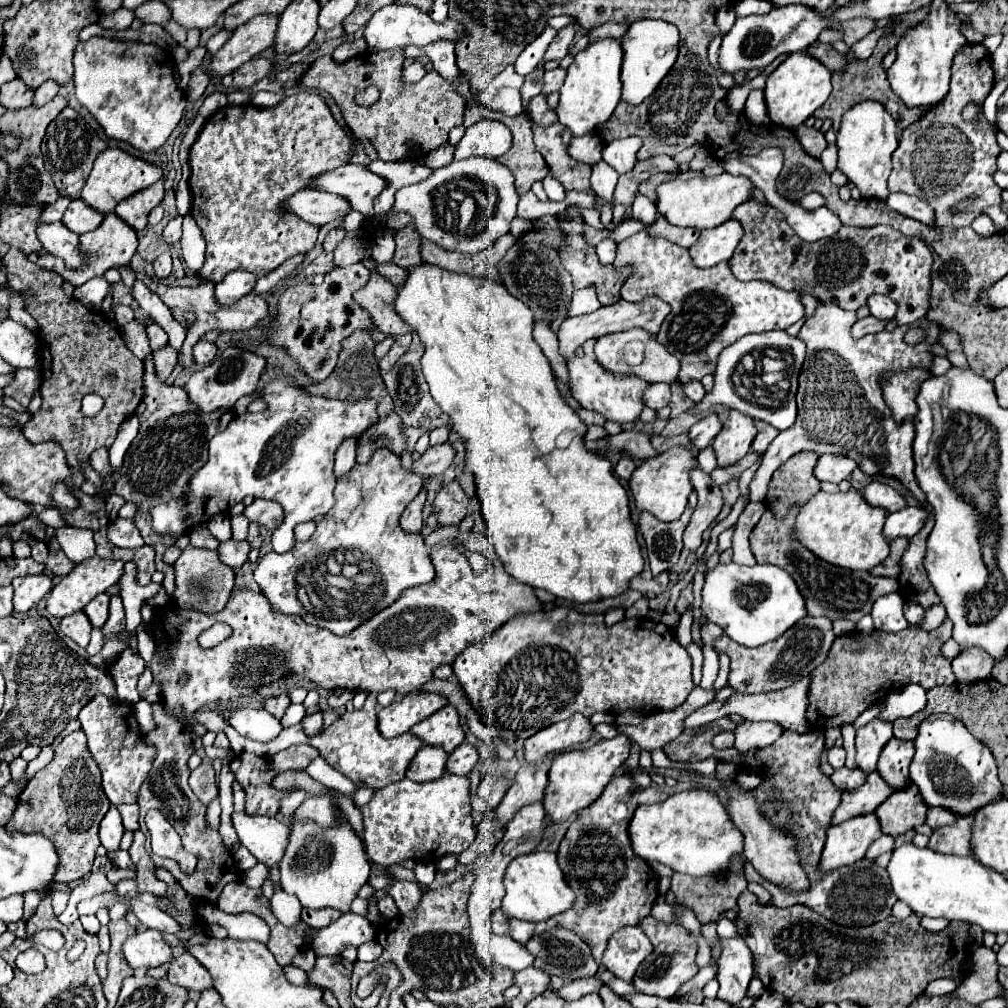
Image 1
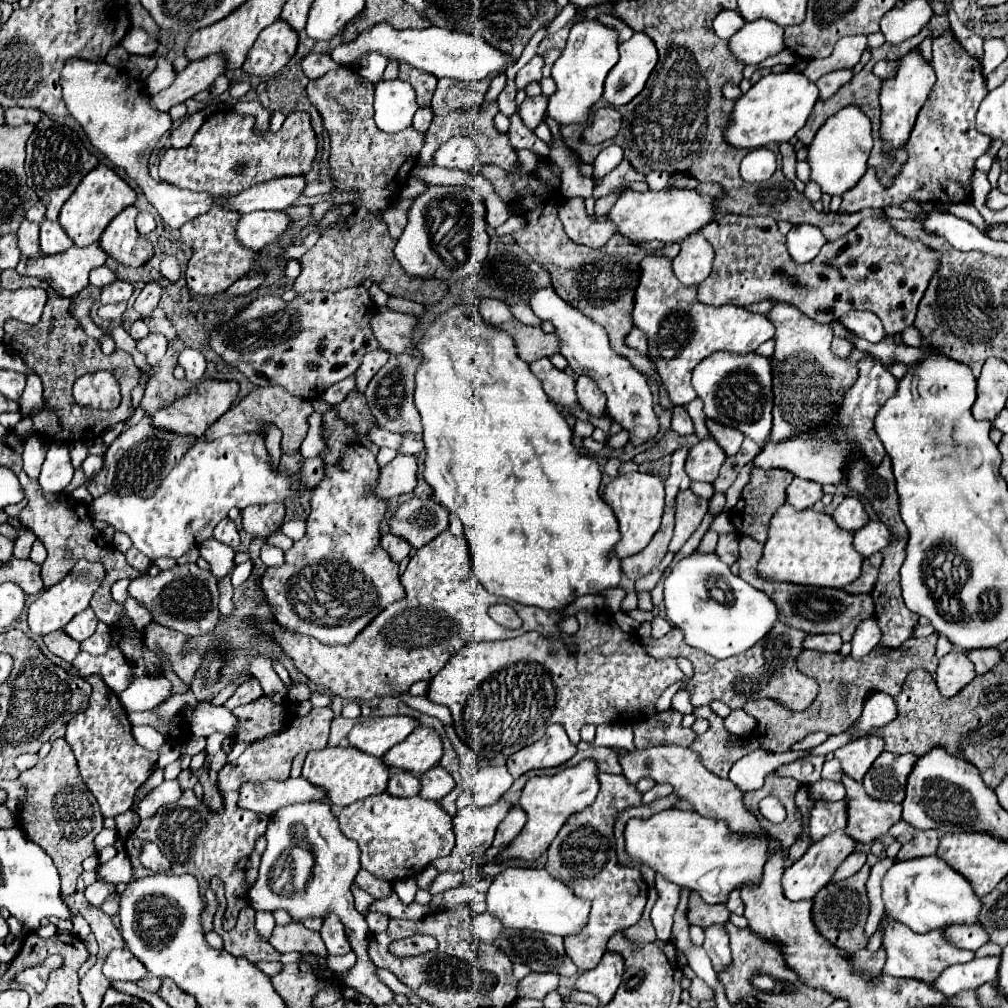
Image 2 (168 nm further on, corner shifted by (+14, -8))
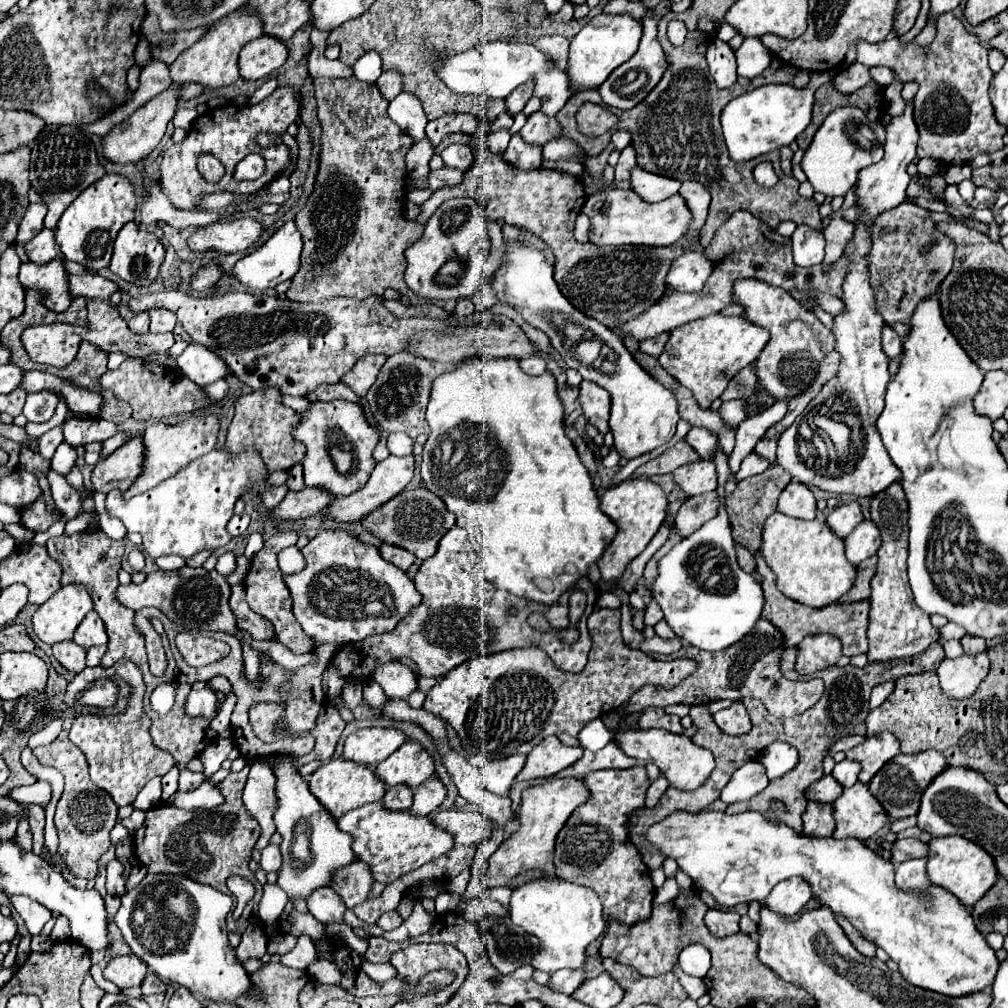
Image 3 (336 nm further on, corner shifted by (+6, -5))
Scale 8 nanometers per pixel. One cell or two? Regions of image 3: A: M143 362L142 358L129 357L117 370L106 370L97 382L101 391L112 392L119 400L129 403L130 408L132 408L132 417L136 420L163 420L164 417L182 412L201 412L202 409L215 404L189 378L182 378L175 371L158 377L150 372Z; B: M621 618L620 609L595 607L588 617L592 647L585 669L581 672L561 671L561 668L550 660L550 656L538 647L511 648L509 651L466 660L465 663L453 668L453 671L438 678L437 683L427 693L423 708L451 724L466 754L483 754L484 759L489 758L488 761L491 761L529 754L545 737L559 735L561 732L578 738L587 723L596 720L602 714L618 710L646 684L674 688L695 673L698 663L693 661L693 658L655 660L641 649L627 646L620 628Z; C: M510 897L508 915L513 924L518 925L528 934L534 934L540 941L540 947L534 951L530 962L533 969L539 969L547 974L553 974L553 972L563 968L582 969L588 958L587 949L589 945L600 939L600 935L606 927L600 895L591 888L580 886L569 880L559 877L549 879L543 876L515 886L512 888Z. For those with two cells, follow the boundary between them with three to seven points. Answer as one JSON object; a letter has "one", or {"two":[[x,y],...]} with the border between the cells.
{"A":"one","B":"one","C":"one"}

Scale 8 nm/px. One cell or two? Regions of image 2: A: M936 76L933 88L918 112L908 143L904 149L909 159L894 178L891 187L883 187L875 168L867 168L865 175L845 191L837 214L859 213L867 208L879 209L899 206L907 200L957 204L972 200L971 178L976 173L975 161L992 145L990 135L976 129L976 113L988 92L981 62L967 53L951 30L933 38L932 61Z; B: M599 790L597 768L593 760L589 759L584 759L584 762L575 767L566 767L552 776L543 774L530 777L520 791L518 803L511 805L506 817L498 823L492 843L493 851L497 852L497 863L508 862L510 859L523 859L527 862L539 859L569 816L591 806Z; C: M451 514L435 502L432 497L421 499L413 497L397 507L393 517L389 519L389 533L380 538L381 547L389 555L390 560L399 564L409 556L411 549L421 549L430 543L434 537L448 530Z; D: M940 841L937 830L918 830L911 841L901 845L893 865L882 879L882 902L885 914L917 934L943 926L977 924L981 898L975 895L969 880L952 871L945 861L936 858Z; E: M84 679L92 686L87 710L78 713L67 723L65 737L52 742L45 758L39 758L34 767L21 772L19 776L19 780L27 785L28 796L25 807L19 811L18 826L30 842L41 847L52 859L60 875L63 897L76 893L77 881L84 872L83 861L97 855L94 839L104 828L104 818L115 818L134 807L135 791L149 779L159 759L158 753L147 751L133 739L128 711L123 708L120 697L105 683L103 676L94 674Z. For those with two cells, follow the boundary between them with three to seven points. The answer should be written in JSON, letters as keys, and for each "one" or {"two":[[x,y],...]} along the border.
{"A":"one","B":{"two":[[518,803],[518,806],[525,814],[525,822],[512,840],[496,851]]},"C":{"two":[[389,532],[400,536],[412,547]]},"D":{"two":[[935,855],[915,858],[895,860]]},"E":{"two":[[64,737],[64,741],[70,748],[76,761],[80,779],[96,799],[103,818]]}}

